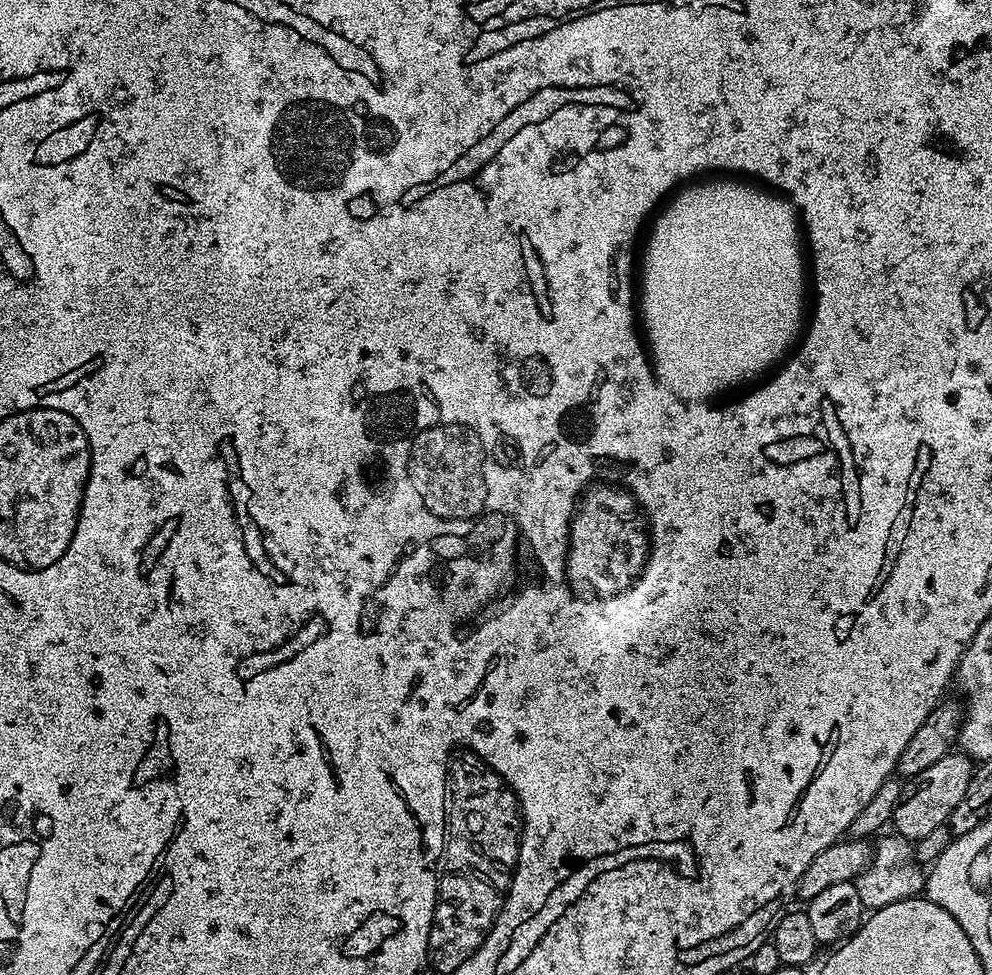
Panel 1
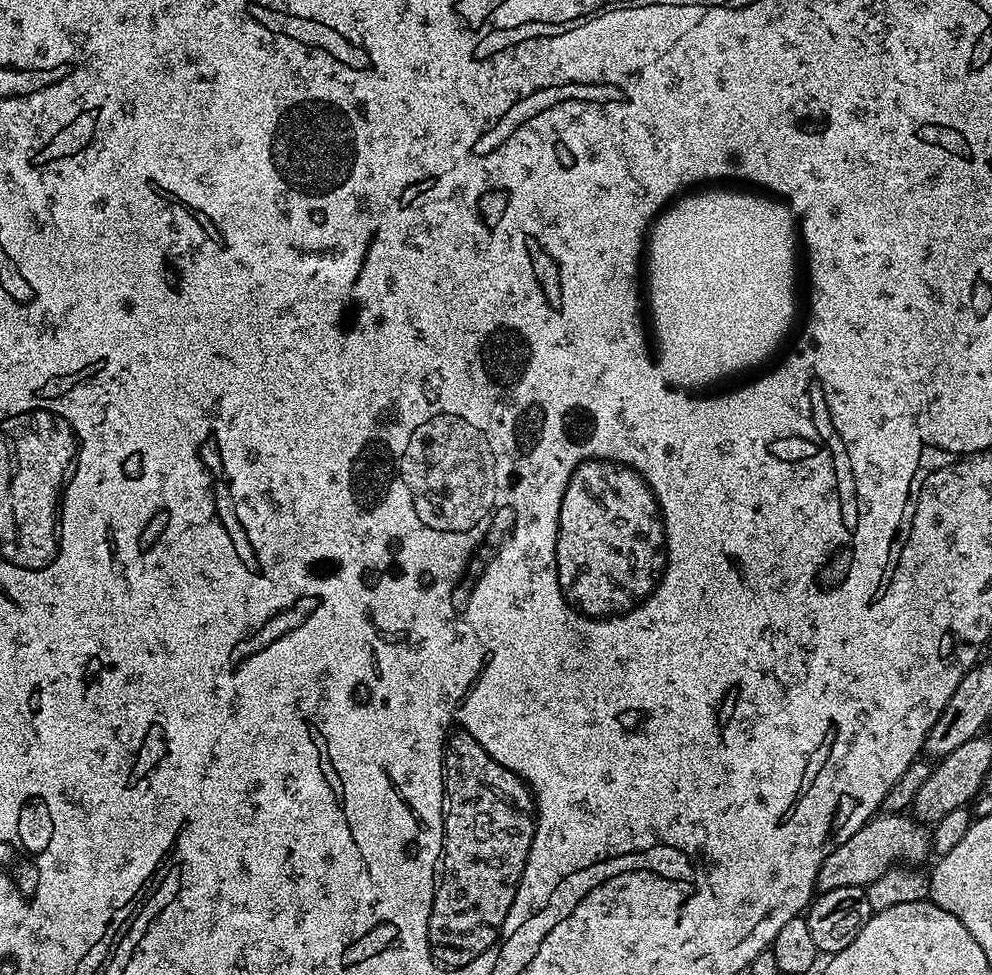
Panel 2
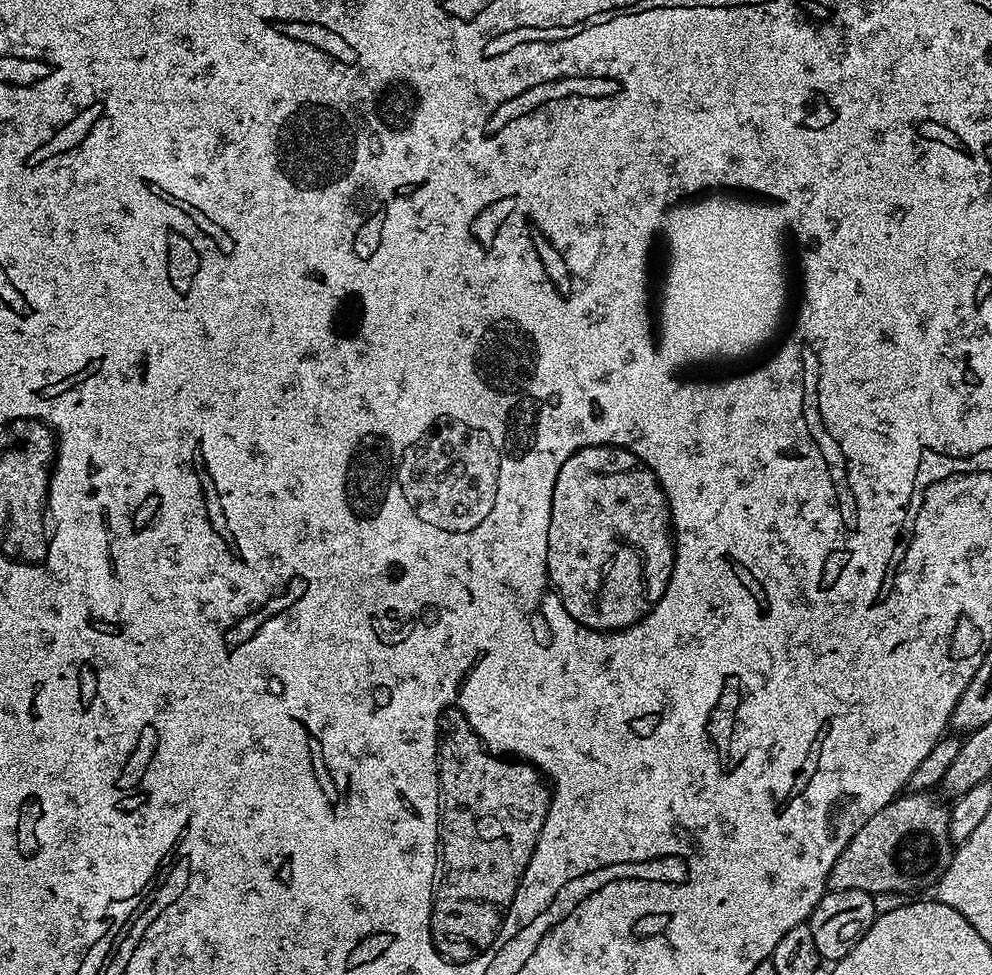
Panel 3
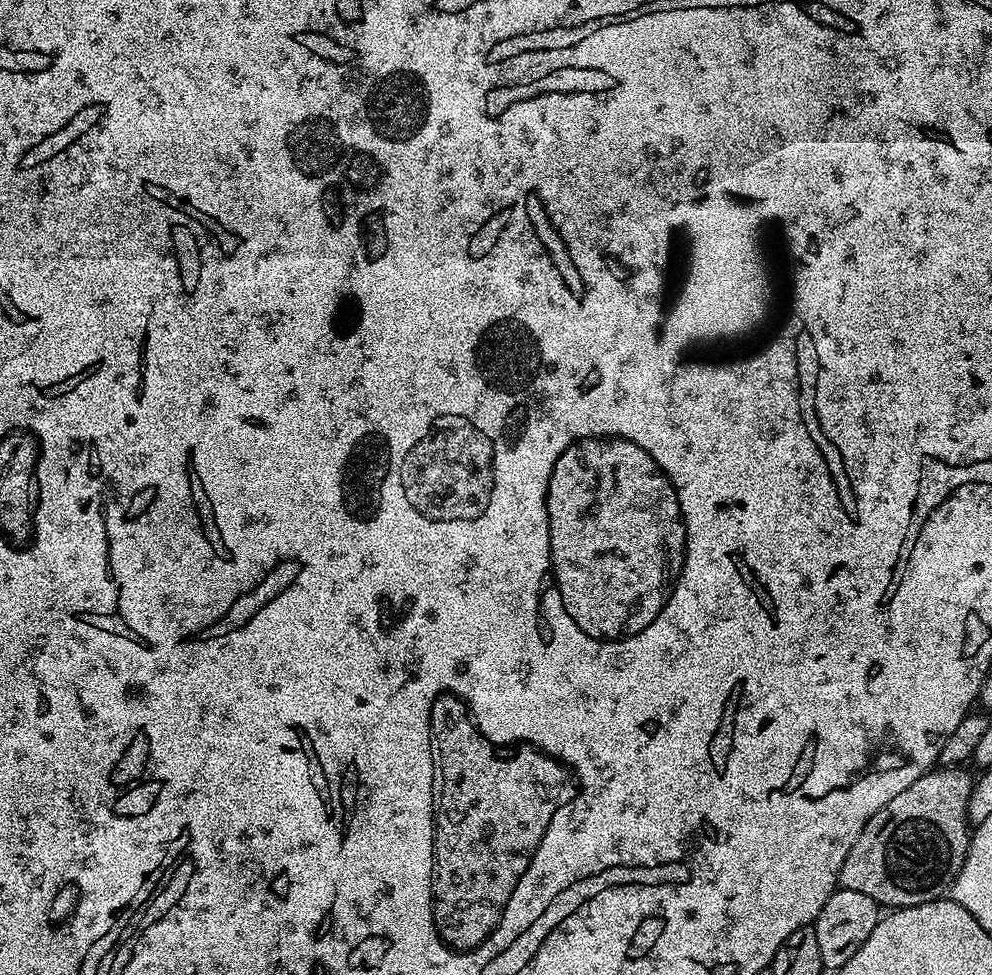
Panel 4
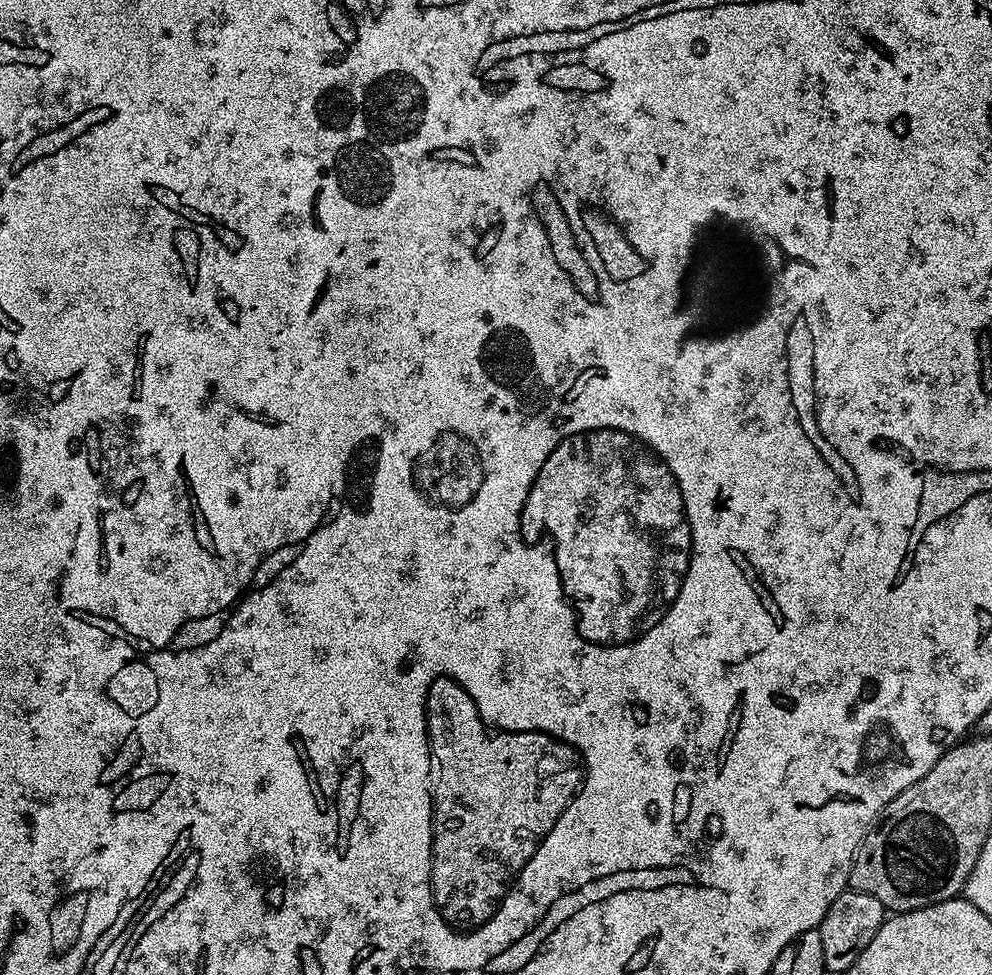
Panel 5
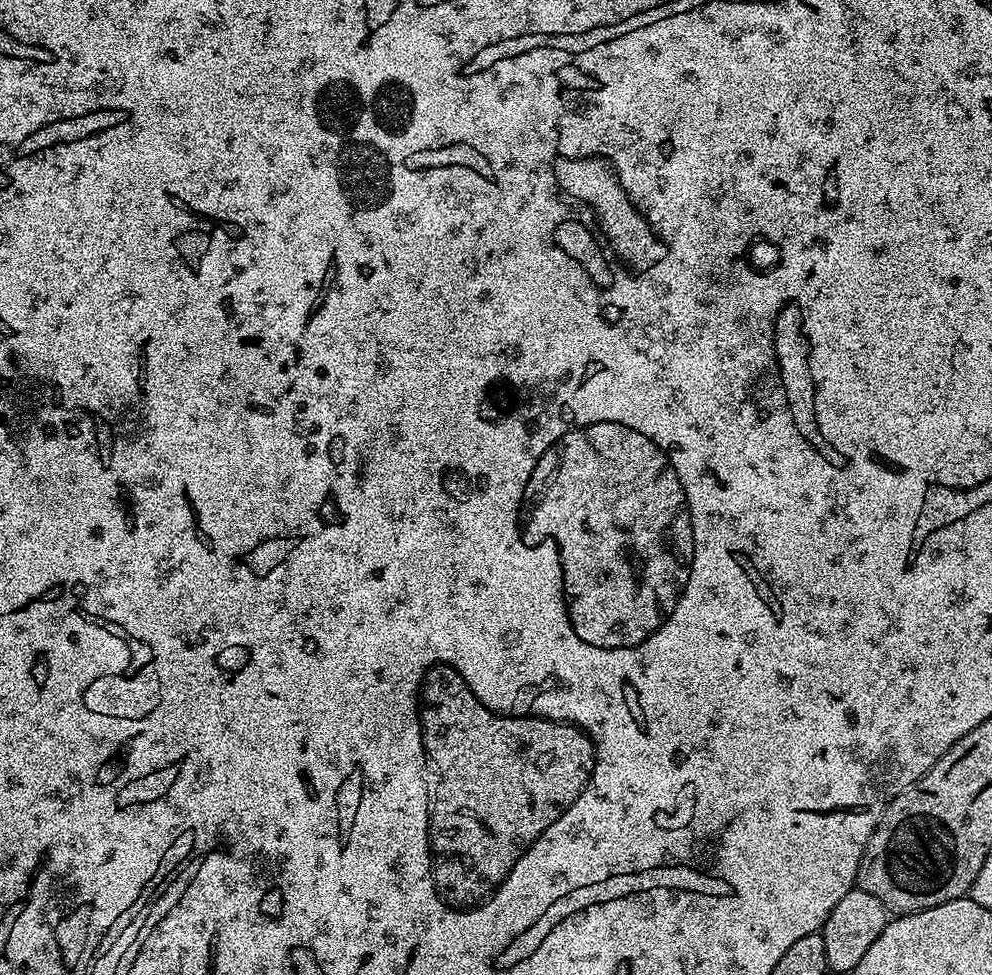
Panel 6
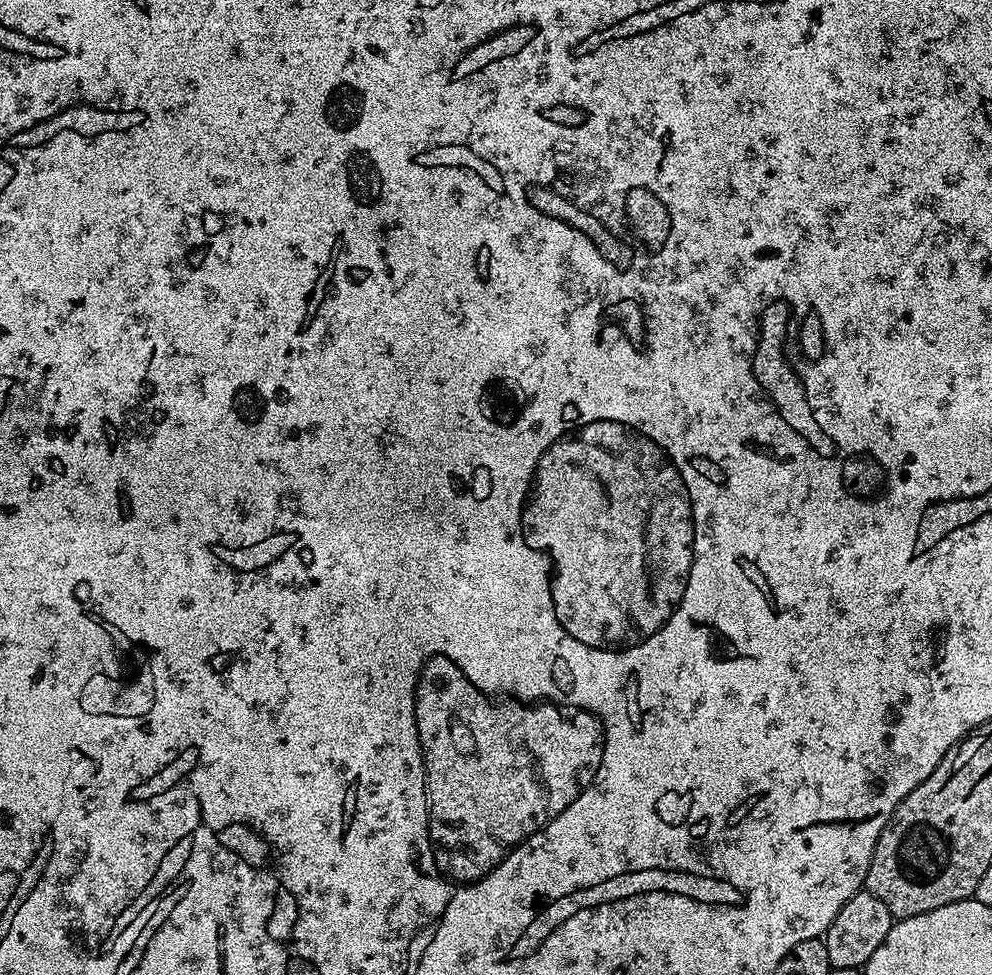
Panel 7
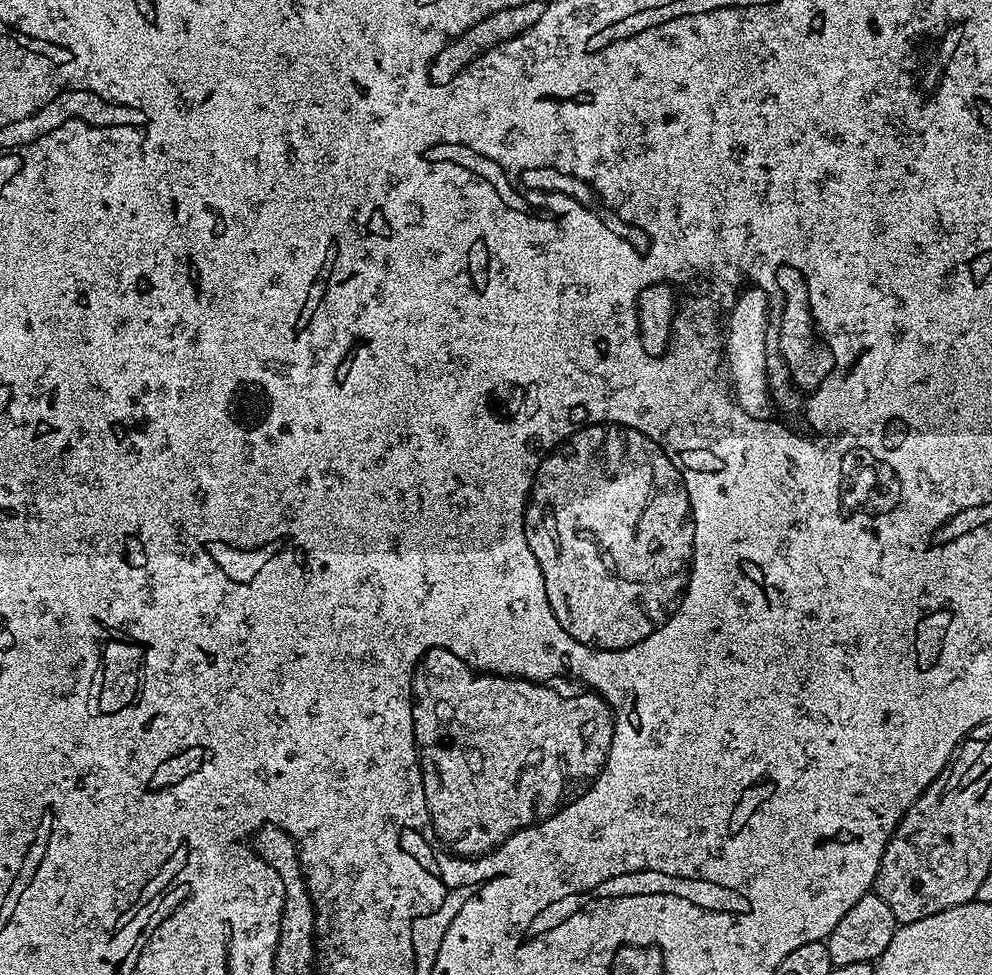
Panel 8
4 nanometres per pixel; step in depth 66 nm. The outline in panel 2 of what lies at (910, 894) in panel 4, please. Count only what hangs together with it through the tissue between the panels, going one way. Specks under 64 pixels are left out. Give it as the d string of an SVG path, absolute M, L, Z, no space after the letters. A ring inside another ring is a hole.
M908 814L877 815L825 858L816 875L815 891L842 890L842 886L865 889L901 862L916 866L920 864L919 860L926 859L931 852L929 829L919 820Z

